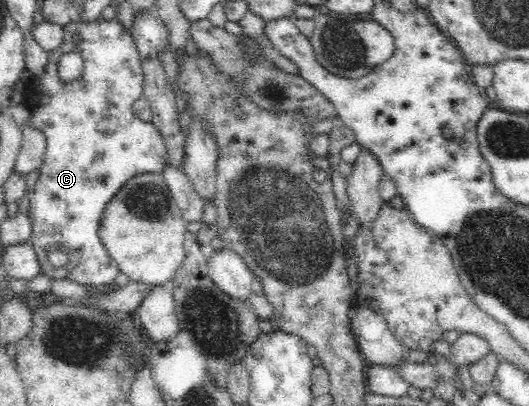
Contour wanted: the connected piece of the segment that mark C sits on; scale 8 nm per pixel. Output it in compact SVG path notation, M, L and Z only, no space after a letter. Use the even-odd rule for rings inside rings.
M102 16L98 21L92 21L92 23L86 23L85 21L70 22L64 26L63 32L62 46L58 47L58 50L48 52L46 71L44 71L42 75L34 76L31 80L27 81L24 88L19 88L20 94L22 95L21 102L30 107L30 111L32 111L27 125L38 128L46 138L46 151L42 165L39 169L40 175L35 183L34 193L31 195L28 208L28 212L30 212L30 220L32 220L32 231L30 231L30 239L28 243L33 245L38 261L40 262L41 273L44 273L44 275L47 275L50 279L76 280L80 284L90 286L106 285L114 283L114 279L118 277L120 268L118 268L118 264L116 264L116 262L110 257L110 254L102 245L102 240L100 240L100 236L98 235L98 225L100 225L100 219L102 219L102 211L106 209L106 205L110 203L121 187L124 187L126 181L142 173L162 173L164 167L169 163L169 157L162 134L155 128L151 121L142 121L133 110L134 102L143 96L145 77L141 65L142 61L140 60L140 55L132 34L128 33L115 17L111 20L104 20ZM72 52L78 53L83 57L83 73L78 79L74 79L74 81L71 81L70 83L64 83L58 75L58 61L64 53ZM52 247L58 247L58 249L60 249L60 247L66 247L66 251L68 251L68 262L63 267L56 268L48 262L46 251L50 251Z

